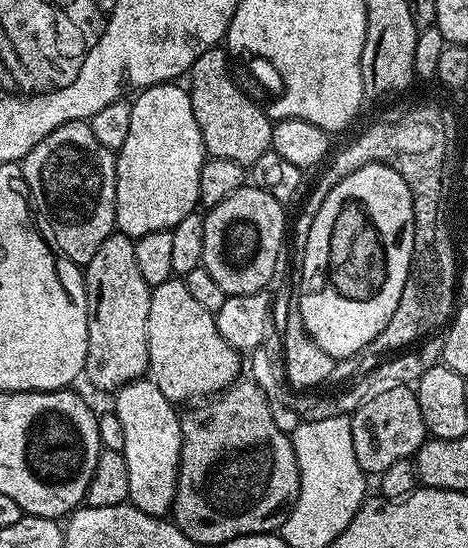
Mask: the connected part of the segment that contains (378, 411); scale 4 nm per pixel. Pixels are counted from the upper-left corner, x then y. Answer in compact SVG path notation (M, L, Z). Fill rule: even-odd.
M389 385L381 389L373 398L364 401L350 417L354 436L354 456L358 456L358 464L368 476L379 476L386 468L390 468L390 464L409 461L426 441L422 408L418 408L416 391L411 386Z

